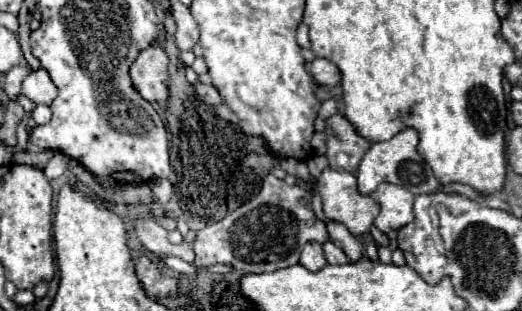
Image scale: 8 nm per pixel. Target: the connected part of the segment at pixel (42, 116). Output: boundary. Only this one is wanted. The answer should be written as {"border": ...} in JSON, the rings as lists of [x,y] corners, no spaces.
{"border":[[[38,105],[38,107],[32,111],[32,119],[36,121],[36,125],[48,123],[50,117],[52,117],[52,111],[50,111],[50,107],[46,107],[46,105]]]}

